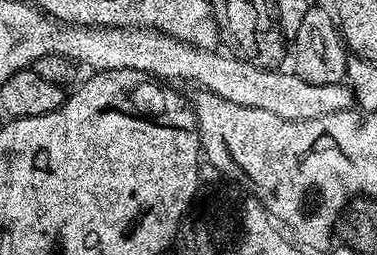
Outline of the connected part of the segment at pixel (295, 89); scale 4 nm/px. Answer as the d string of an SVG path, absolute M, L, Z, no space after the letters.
M72 27L67 31L67 52L78 59L81 66L89 65L89 70L92 71L133 69L156 79L181 77L184 81L193 81L200 89L209 89L222 99L230 99L230 103L238 103L242 107L258 107L291 121L318 119L322 115L353 108L354 105L353 91L347 84L309 83L294 71L280 73L279 68L261 69L239 56L223 57L220 51L195 49L193 45L187 45L173 37L165 37L154 29L133 31Z

